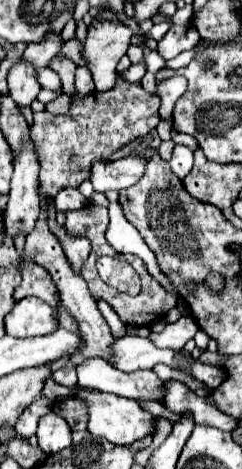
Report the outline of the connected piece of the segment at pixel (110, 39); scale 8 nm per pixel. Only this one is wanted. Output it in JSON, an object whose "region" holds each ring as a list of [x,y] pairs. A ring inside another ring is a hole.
{"region":[[[93,19],[93,23],[89,25],[83,57],[89,61],[87,67],[95,77],[97,91],[109,91],[115,85],[115,67],[127,53],[131,37],[133,33],[129,27],[109,19]]]}

